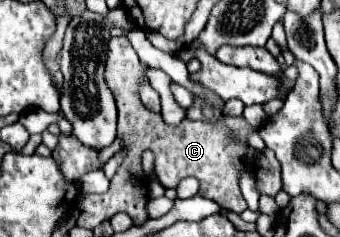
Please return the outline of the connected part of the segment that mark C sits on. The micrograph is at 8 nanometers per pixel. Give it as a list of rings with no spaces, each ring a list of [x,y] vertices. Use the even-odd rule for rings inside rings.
[[[125,36],[109,40],[109,58],[105,68],[105,80],[117,100],[119,126],[117,134],[123,138],[123,148],[127,154],[137,154],[135,150],[155,152],[155,174],[165,188],[177,188],[179,180],[185,176],[195,176],[201,182],[199,194],[215,200],[221,208],[241,214],[247,208],[245,198],[239,190],[239,176],[243,172],[243,158],[247,154],[247,134],[255,128],[245,118],[223,116],[215,124],[183,120],[179,126],[167,126],[161,114],[147,110],[139,98],[141,78],[145,76],[145,64],[141,64],[135,48]]]

